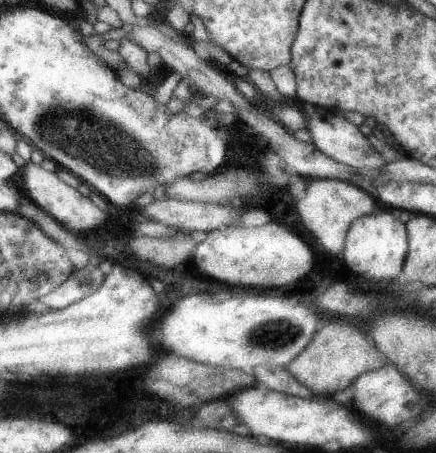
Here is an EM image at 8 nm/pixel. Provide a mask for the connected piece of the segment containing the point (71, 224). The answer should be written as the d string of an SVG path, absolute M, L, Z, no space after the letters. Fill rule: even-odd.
M26 161L22 169L22 193L38 208L41 208L57 223L60 223L66 230L70 229L72 233L80 231L90 231L94 227L100 227L106 219L104 211L100 211L88 197L82 197L77 189L72 189L70 185L63 183L54 172L48 172L42 169L40 165L34 165Z

